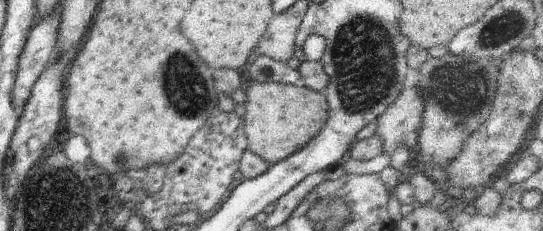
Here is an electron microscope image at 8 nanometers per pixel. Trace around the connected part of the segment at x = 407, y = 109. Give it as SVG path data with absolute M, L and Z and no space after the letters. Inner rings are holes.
M403 89L398 98L377 118L375 134L382 140L383 153L394 154L401 144L412 150L417 144L425 109L419 89Z

